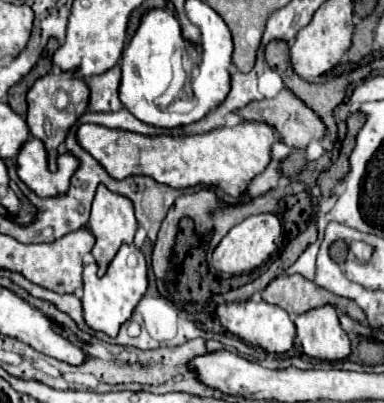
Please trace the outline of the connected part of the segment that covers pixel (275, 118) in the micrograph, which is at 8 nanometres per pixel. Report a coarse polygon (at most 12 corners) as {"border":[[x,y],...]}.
{"border":[[289,89],[235,111],[263,121],[289,147],[307,147],[325,125]]}

